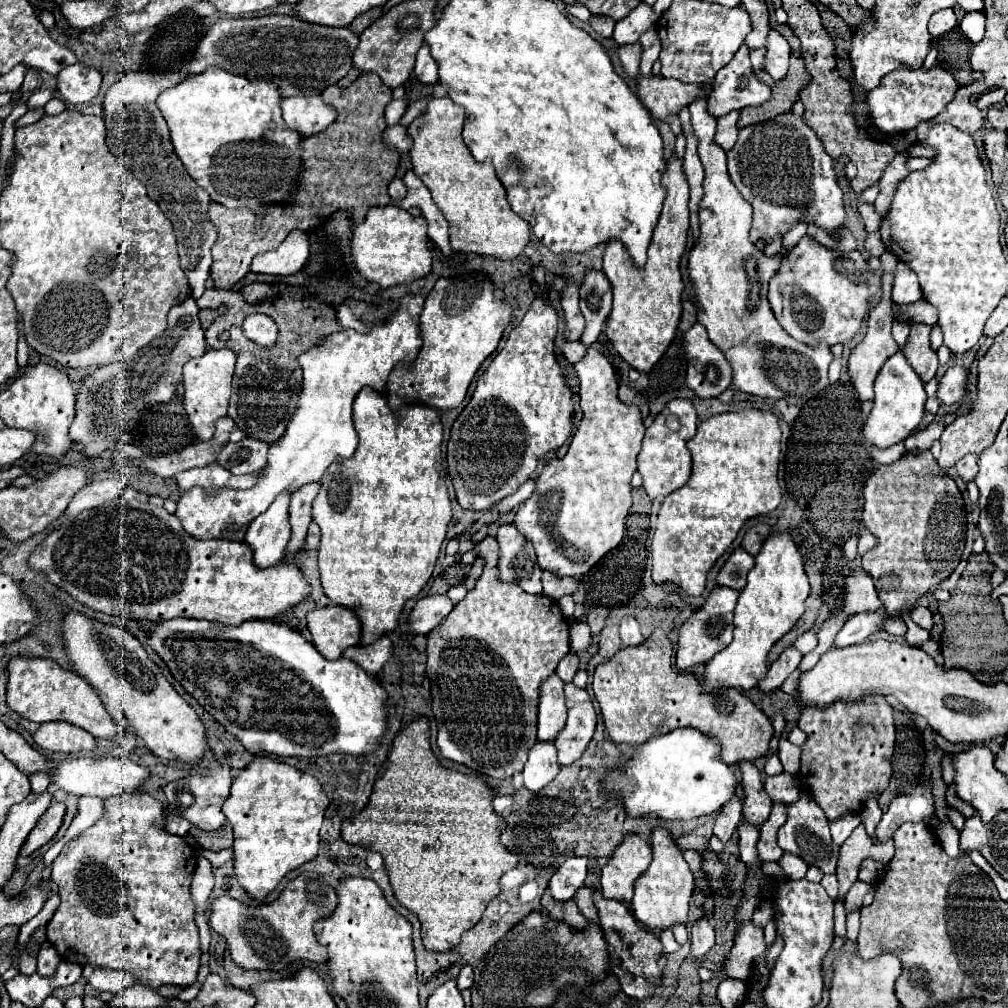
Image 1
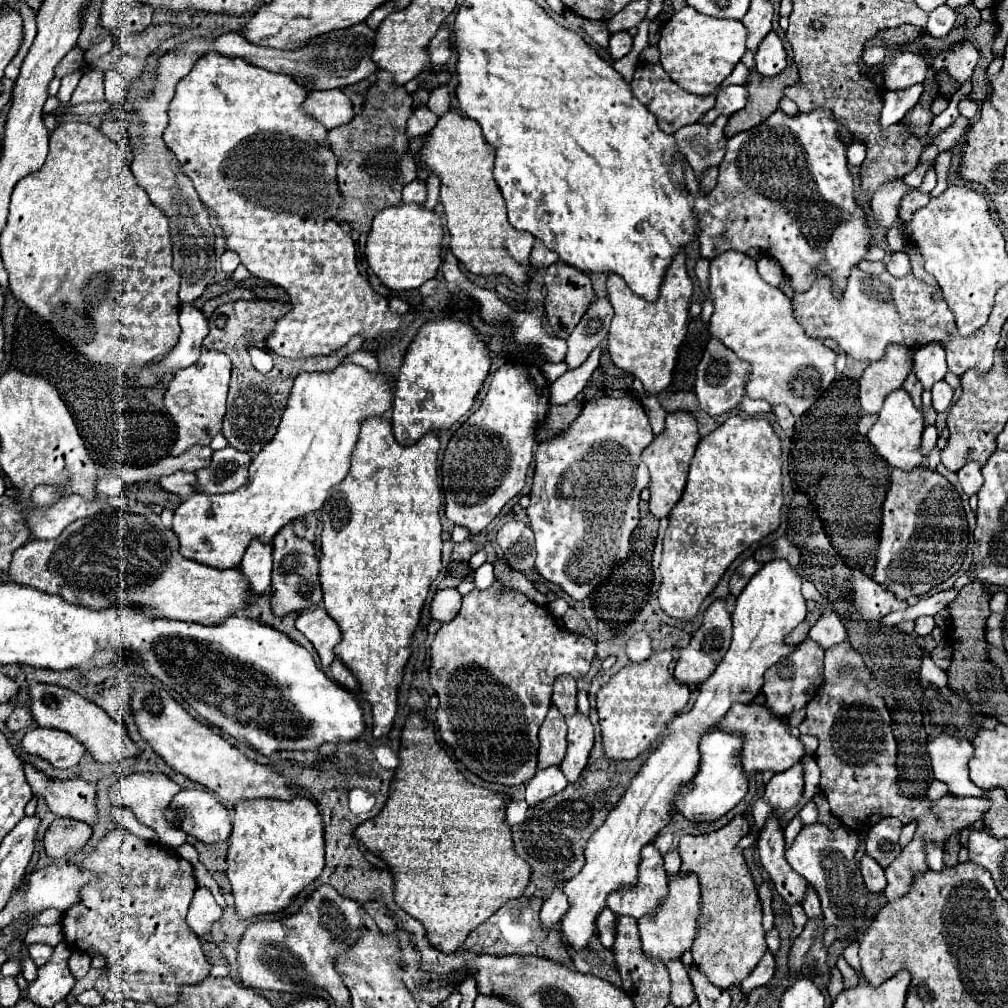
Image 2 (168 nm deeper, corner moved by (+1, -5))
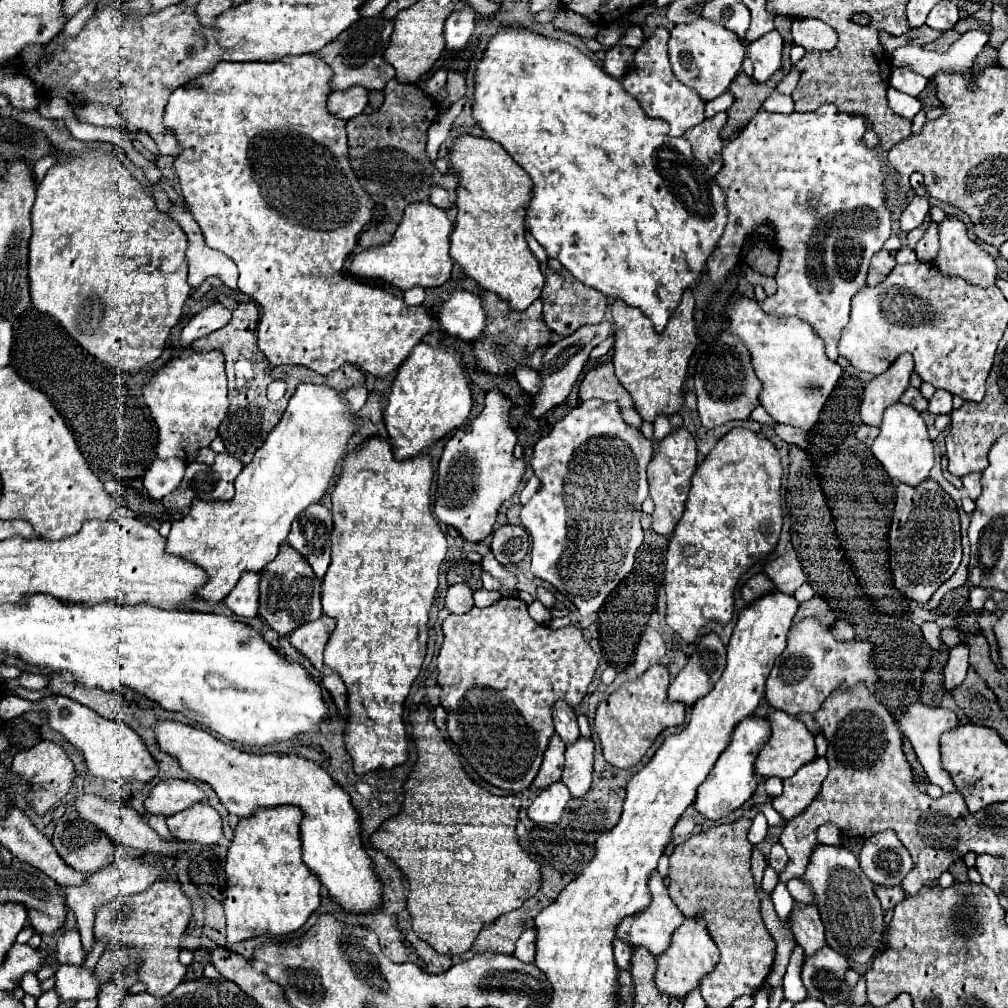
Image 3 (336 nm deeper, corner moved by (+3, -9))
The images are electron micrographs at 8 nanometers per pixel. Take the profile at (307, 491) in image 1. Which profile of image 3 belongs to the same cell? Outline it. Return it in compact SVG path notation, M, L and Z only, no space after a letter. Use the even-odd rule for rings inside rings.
M283 544L275 560L261 570L259 590L259 616L265 620L267 626L271 626L271 630L279 634L289 634L297 626L321 616L321 582L315 578L309 562L303 560L301 554L289 544Z

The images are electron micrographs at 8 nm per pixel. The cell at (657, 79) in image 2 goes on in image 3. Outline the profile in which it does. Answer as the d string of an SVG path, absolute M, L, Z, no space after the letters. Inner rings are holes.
M657 28L655 34L635 52L635 60L631 70L623 78L623 88L639 100L641 108L651 118L661 118L669 124L671 136L683 136L691 126L697 126L705 120L705 102L695 94L695 90L683 86L675 76L671 74L671 66L667 60L667 40L669 30Z

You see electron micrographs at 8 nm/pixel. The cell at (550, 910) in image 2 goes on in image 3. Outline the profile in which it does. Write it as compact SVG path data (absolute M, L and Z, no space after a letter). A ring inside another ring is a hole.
M529 928L521 934L519 942L517 942L517 948L513 952L521 962L533 962L535 958L535 930Z

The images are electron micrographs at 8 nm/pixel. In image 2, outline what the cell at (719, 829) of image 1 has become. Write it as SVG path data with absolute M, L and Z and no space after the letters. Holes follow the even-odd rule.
M733 818L727 826L711 834L683 836L679 840L681 874L695 874L699 878L705 910L705 918L701 920L701 934L695 938L691 948L693 964L717 988L741 986L741 982L753 972L767 950L755 880L743 852L737 850L739 840L747 832L749 820Z

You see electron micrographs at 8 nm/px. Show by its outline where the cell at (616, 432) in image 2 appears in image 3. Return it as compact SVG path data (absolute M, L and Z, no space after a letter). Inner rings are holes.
M591 400L583 402L561 418L553 430L539 438L533 448L531 466L541 482L537 494L521 506L521 524L533 538L531 574L553 584L565 594L577 610L587 616L597 612L611 590L633 570L635 554L643 544L643 530L639 524L641 502L649 494L645 468L653 456L651 442L623 422L619 404Z

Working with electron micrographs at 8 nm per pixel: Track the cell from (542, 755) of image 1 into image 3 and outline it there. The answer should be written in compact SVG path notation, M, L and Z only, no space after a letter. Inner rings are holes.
M553 782L551 786L539 790L537 798L527 808L527 816L539 826L557 824L567 800L569 800L567 786L563 782Z

